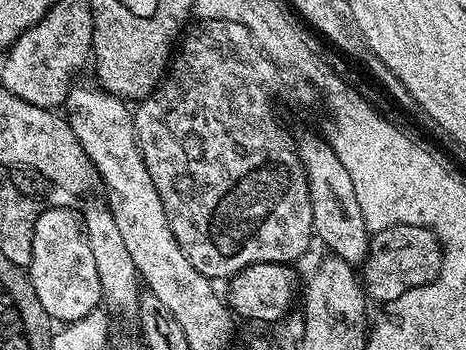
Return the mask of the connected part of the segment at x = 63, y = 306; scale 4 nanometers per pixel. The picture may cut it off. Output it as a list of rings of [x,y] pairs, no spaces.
[[[50,207],[47,211],[46,208],[39,210],[36,229],[32,233],[32,261],[28,268],[28,274],[32,289],[36,289],[36,297],[40,301],[40,305],[44,305],[44,313],[48,313],[51,320],[65,325],[72,321],[80,321],[80,317],[88,317],[88,313],[99,310],[100,304],[103,302],[102,290],[100,289],[100,273],[96,273],[96,260],[92,258],[92,249],[88,246],[88,237],[82,224],[82,216],[77,210],[73,211],[70,207]]]

